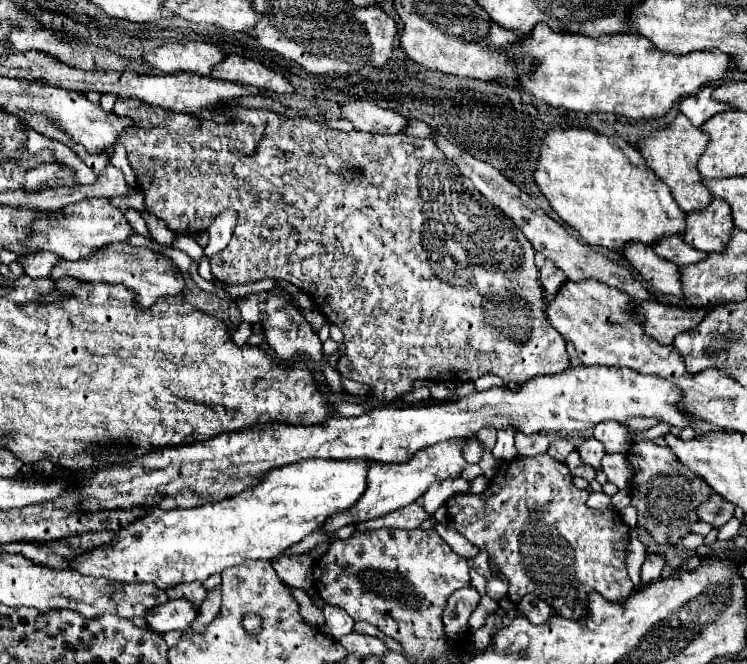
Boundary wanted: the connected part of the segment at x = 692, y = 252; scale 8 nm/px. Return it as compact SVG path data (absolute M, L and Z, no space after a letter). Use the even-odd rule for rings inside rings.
M681 236L663 238L663 240L659 240L659 242L653 246L653 250L655 250L659 256L663 256L665 260L671 260L671 262L675 262L675 264L679 264L679 266L695 264L695 262L707 258L705 252L689 246L687 242L683 242Z

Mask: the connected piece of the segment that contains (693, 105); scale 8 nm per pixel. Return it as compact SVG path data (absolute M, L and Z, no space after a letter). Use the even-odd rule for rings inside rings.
M707 86L703 90L699 90L695 96L689 96L681 102L679 110L691 120L693 126L703 126L711 116L719 114L719 112L727 112L731 110L731 106L723 104L723 102L717 102L713 96L711 96L713 88Z

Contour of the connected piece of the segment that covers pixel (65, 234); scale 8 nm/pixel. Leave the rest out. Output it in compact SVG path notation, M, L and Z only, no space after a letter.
M85 198L77 204L69 204L59 212L43 212L31 224L31 234L23 242L27 250L53 252L63 260L87 258L95 250L101 250L109 242L125 242L133 234L131 224L107 198Z

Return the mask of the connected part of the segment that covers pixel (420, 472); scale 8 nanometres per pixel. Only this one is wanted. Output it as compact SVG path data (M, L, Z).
M467 440L439 442L433 446L427 446L427 448L419 450L415 456L411 456L411 460L401 462L401 464L397 462L391 466L383 466L381 462L369 462L367 464L367 488L365 488L363 496L357 500L355 506L329 516L327 522L323 522L323 526L319 530L323 534L331 534L351 522L363 522L363 520L385 516L389 512L395 512L399 508L405 508L405 506L417 502L433 482L447 480L447 478L459 478L463 472L463 466L467 466L467 462L461 456L461 448L465 442Z

